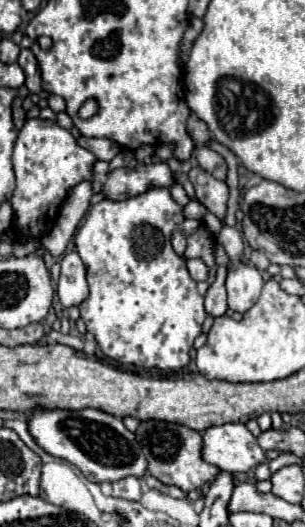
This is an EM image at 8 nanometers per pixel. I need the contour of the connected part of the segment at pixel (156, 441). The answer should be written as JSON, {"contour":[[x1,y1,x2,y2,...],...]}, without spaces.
{"contour":[[141,422,139,430,135,432,141,448,145,450,145,456,149,458,149,474,155,476,157,480,161,480,163,484,173,484,179,486,185,492,191,490,201,490,207,484,213,484,213,480,219,476,219,468,205,462,201,458,201,448,203,448,203,438,199,432,185,428,181,424,169,424,163,422]]}

